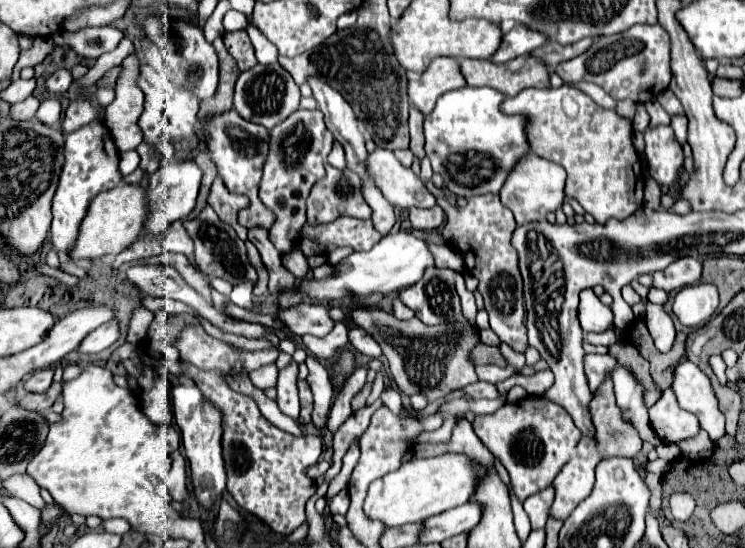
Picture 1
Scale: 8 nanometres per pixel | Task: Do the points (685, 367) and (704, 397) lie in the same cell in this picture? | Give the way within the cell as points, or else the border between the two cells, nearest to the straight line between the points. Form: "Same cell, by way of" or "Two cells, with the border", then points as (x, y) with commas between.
Same cell, by way of (691, 383)

